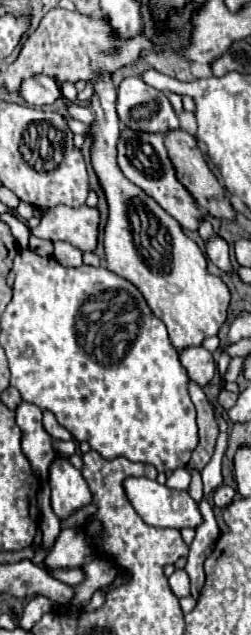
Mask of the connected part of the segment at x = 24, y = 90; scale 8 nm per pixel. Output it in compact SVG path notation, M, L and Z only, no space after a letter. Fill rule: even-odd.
M35 75L29 77L21 83L19 87L19 95L21 99L25 99L29 105L51 105L59 99L61 91L55 85L55 79L49 75Z

